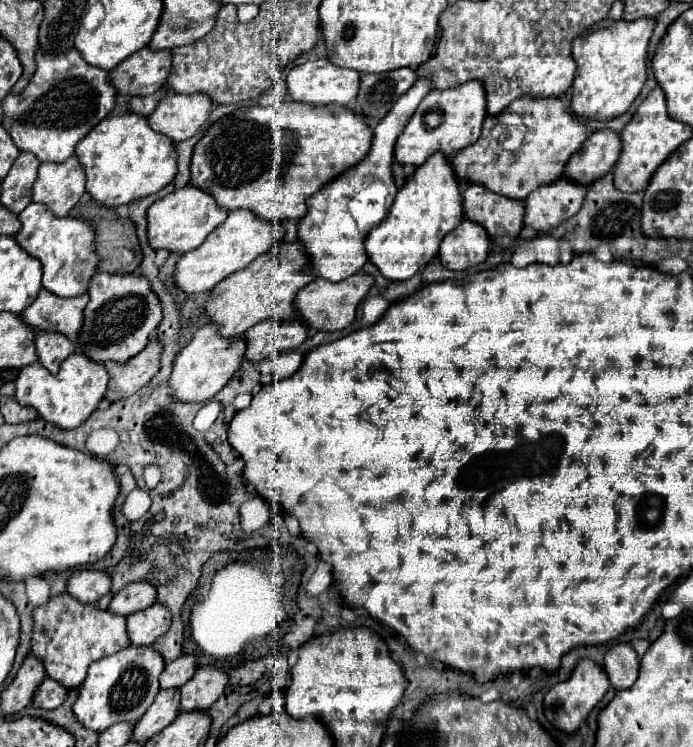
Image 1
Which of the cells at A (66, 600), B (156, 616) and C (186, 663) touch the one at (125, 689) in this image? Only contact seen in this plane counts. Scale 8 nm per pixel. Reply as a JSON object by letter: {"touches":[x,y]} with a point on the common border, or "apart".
{"A":{"touches":[100,659]},"B":{"touches":[140,645]},"C":{"touches":[160,675]}}

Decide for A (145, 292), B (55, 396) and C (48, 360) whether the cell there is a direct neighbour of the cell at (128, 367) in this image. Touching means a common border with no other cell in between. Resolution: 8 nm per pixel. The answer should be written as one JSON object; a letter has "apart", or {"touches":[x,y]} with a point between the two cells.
{"A":{"touches":[130,357]},"B":{"touches":[108,379]},"C":"apart"}

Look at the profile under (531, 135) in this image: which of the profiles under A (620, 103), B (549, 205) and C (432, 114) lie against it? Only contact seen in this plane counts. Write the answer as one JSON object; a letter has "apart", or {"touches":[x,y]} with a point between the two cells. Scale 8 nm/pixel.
{"A":{"touches":[576,113]},"B":{"touches":[542,185]},"C":{"touches":[472,143]}}

